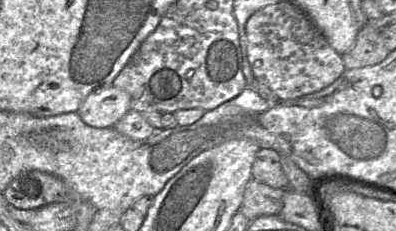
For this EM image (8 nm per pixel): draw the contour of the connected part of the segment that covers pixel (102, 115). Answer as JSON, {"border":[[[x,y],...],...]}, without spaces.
{"border":[[[111,85],[87,96],[77,113],[87,125],[110,128],[131,110],[131,100],[129,93]]]}

